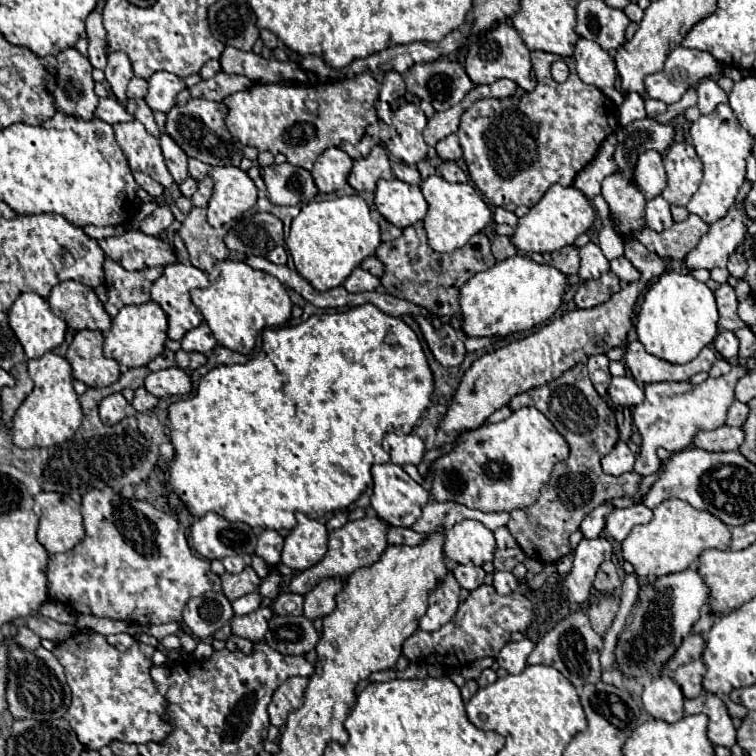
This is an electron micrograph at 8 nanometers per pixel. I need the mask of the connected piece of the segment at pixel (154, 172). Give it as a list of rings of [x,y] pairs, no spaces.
[[[139,121],[117,123],[113,129],[119,147],[129,159],[131,169],[147,173],[151,179],[155,179],[165,189],[169,189],[173,185],[173,177],[165,167],[159,139],[149,135]]]

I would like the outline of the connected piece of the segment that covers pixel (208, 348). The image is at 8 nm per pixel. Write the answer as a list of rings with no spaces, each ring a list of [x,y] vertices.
[[[201,323],[199,327],[191,329],[185,333],[185,337],[181,339],[181,349],[183,351],[199,351],[199,353],[211,353],[215,349],[217,341],[211,335],[211,329],[207,327],[207,323]]]

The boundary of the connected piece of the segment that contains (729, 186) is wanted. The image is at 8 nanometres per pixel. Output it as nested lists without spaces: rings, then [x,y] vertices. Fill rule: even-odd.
[[[727,103],[717,105],[715,111],[709,115],[701,115],[695,123],[691,123],[689,133],[695,151],[703,161],[703,179],[697,193],[687,203],[687,211],[711,225],[723,219],[729,207],[735,203],[739,187],[745,181],[745,159],[753,149],[753,137],[739,125],[737,117],[733,115]]]

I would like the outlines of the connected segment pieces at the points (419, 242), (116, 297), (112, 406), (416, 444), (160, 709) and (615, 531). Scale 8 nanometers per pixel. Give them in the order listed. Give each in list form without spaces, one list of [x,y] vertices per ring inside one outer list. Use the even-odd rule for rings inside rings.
[[[423,223],[403,229],[399,239],[381,243],[375,257],[385,265],[381,285],[389,295],[405,299],[417,307],[423,307],[433,317],[453,317],[459,311],[459,289],[479,271],[485,271],[495,265],[495,259],[489,249],[489,237],[485,233],[473,235],[465,247],[455,249],[453,253],[437,253],[429,247]]]
[[[113,259],[103,263],[105,287],[109,291],[109,301],[105,311],[115,317],[123,305],[141,305],[151,301],[149,289],[161,277],[161,271],[125,271]]]
[[[113,393],[109,397],[105,397],[99,405],[99,417],[103,419],[103,423],[107,425],[115,425],[121,419],[127,417],[127,401],[121,393]]]
[[[389,433],[385,437],[385,447],[391,455],[391,461],[395,465],[405,465],[405,463],[413,463],[417,465],[425,453],[425,445],[423,445],[423,439],[415,433],[409,433],[409,435],[395,435],[395,433]]]
[[[79,631],[67,641],[57,643],[53,655],[65,667],[67,683],[73,693],[65,719],[85,749],[99,751],[113,741],[161,743],[173,731],[173,725],[161,719],[167,709],[167,699],[157,691],[149,675],[153,663],[143,663],[143,645],[135,645],[121,653],[111,647],[103,635]],[[105,663],[109,663],[109,671]]]
[[[639,505],[627,507],[627,509],[615,509],[605,523],[605,537],[611,541],[625,541],[625,537],[631,533],[635,525],[645,525],[653,519],[653,511]]]

